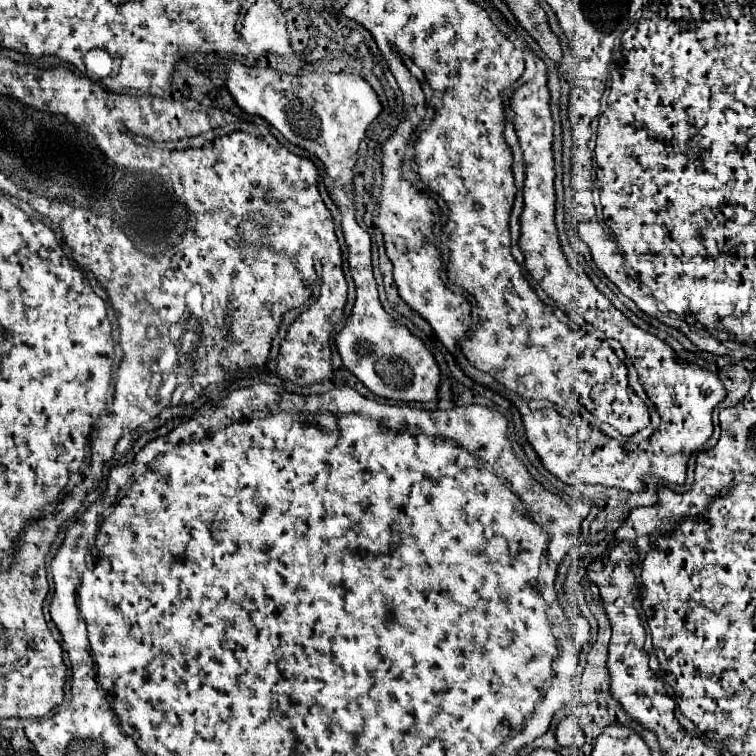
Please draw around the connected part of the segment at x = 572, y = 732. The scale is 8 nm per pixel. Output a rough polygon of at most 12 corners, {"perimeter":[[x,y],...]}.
{"perimeter":[[573,715],[557,725],[561,747],[583,747],[585,733]]}

